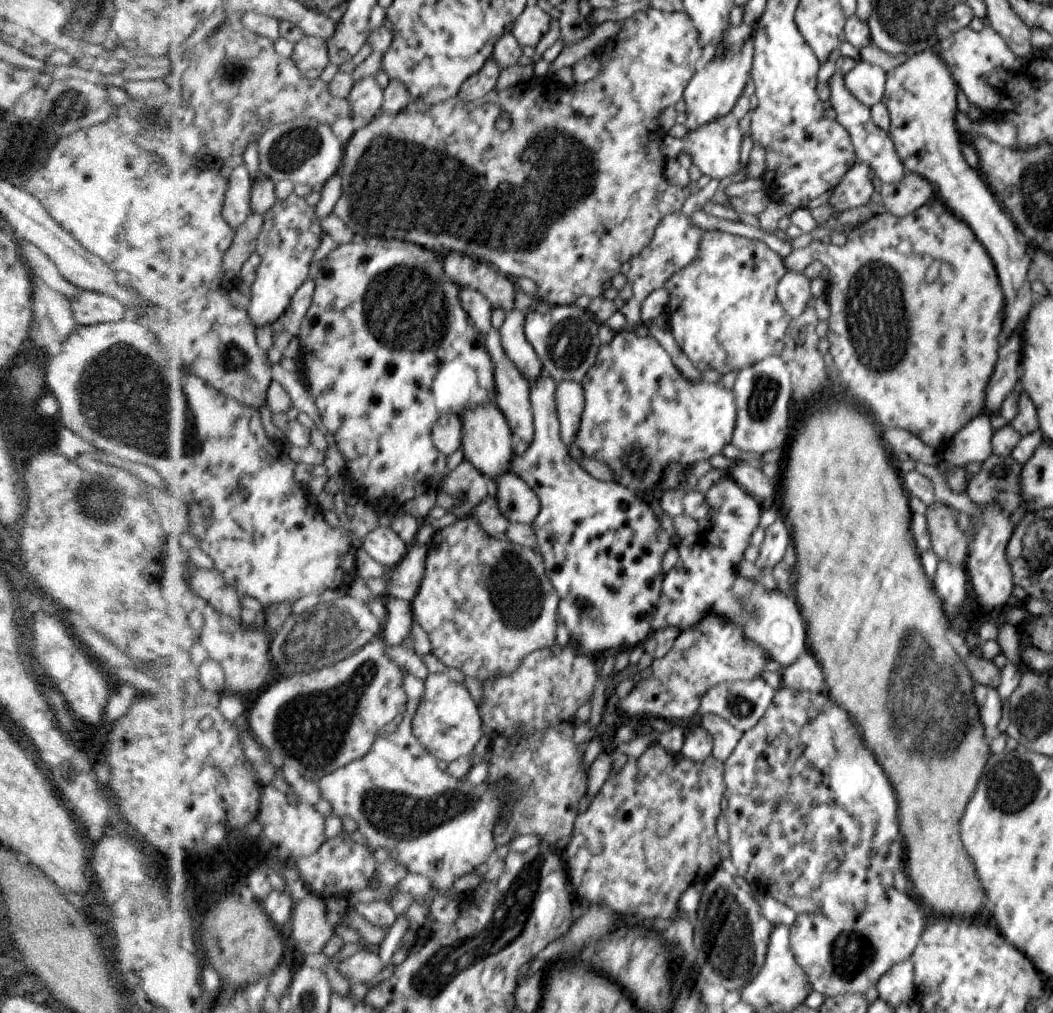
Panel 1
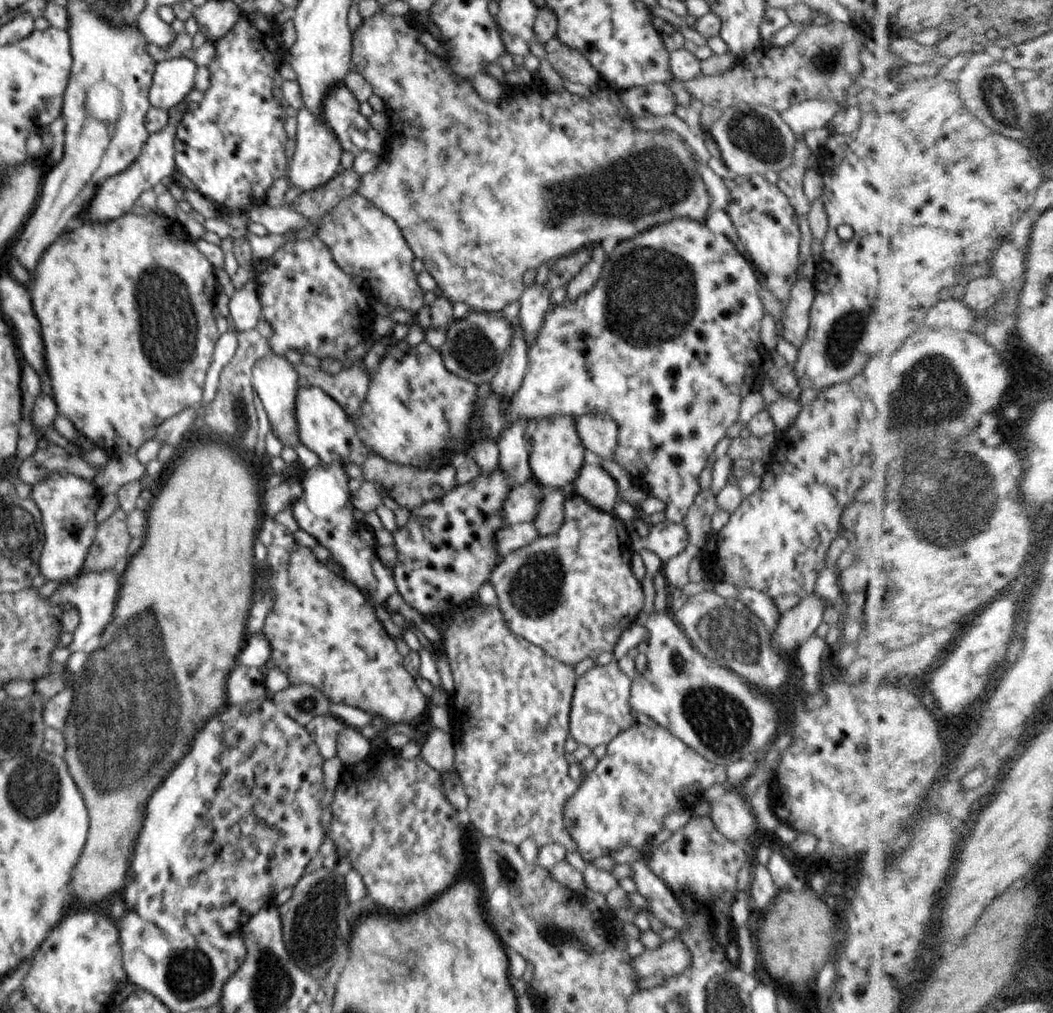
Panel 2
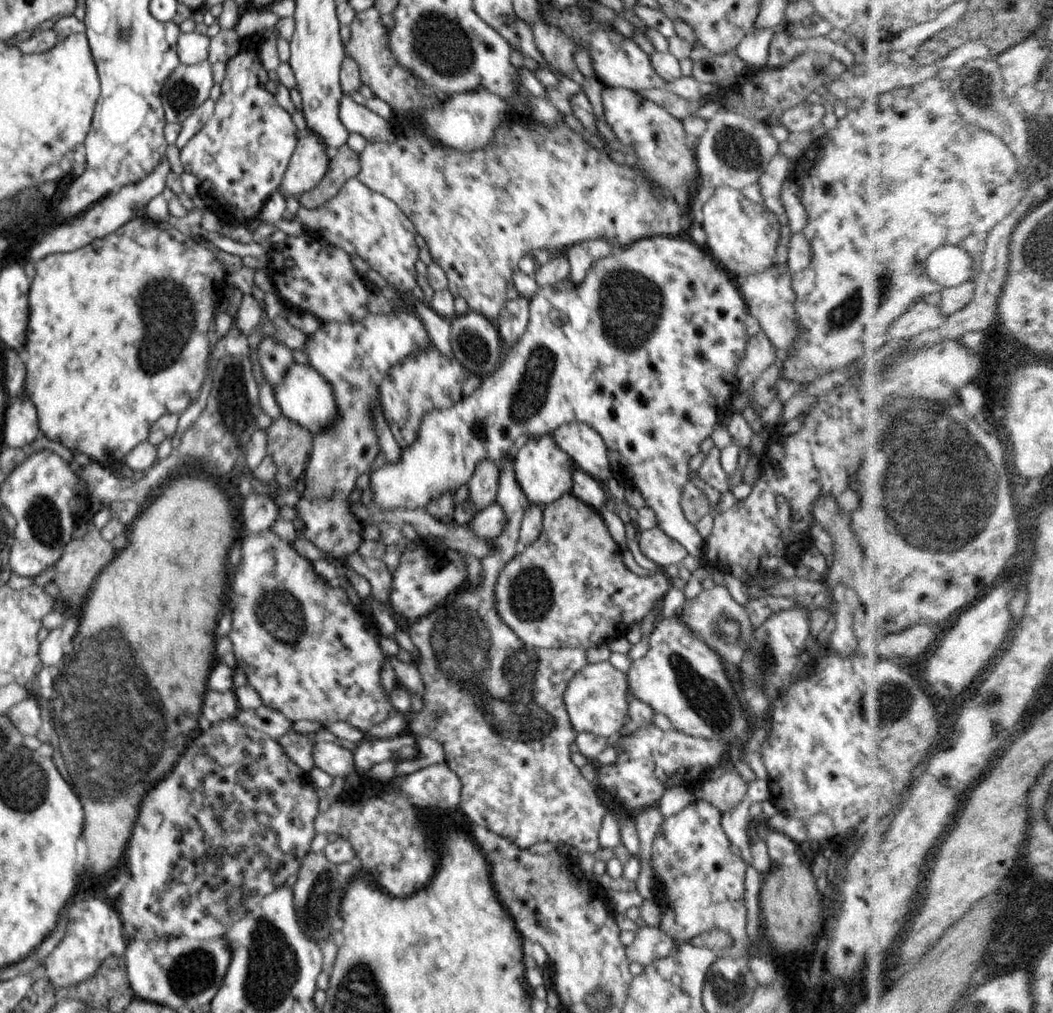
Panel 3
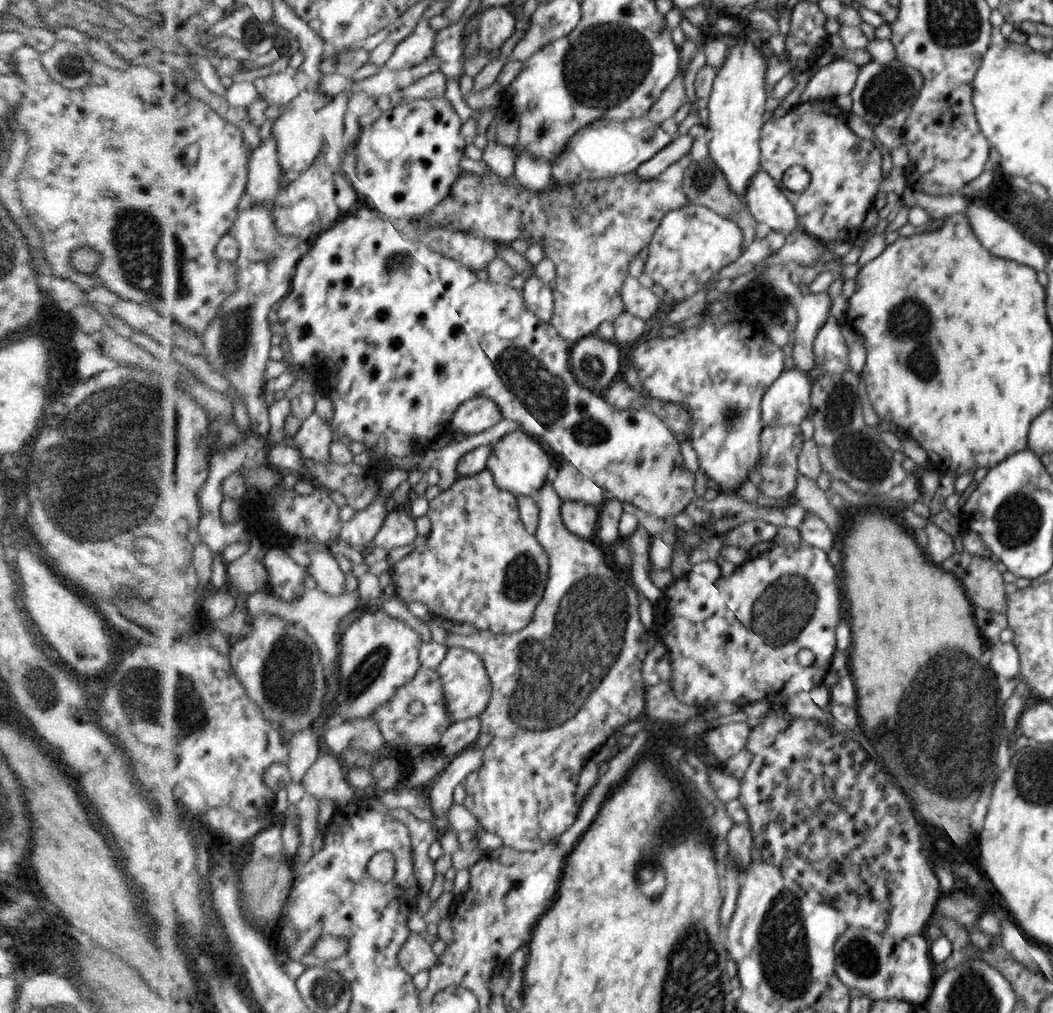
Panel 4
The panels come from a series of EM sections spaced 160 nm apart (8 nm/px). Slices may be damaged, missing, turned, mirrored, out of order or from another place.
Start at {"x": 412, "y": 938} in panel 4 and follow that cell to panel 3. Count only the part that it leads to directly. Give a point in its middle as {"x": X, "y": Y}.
{"x": 651, "y": 944}

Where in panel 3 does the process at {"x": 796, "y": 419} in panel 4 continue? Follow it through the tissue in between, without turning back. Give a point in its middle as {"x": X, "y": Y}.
{"x": 306, "y": 396}

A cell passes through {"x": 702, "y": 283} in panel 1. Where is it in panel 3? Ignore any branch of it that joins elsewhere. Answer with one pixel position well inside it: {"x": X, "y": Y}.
{"x": 310, "y": 274}

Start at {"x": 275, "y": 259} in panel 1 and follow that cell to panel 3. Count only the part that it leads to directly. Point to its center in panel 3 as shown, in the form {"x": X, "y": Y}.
{"x": 745, "y": 237}

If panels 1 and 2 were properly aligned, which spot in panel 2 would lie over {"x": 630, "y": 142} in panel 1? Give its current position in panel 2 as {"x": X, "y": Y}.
{"x": 420, "y": 136}

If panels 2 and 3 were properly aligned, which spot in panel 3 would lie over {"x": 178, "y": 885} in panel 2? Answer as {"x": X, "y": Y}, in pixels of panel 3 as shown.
{"x": 183, "y": 882}

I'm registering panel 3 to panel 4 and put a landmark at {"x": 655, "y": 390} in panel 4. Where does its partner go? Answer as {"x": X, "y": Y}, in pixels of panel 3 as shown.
{"x": 418, "y": 374}

